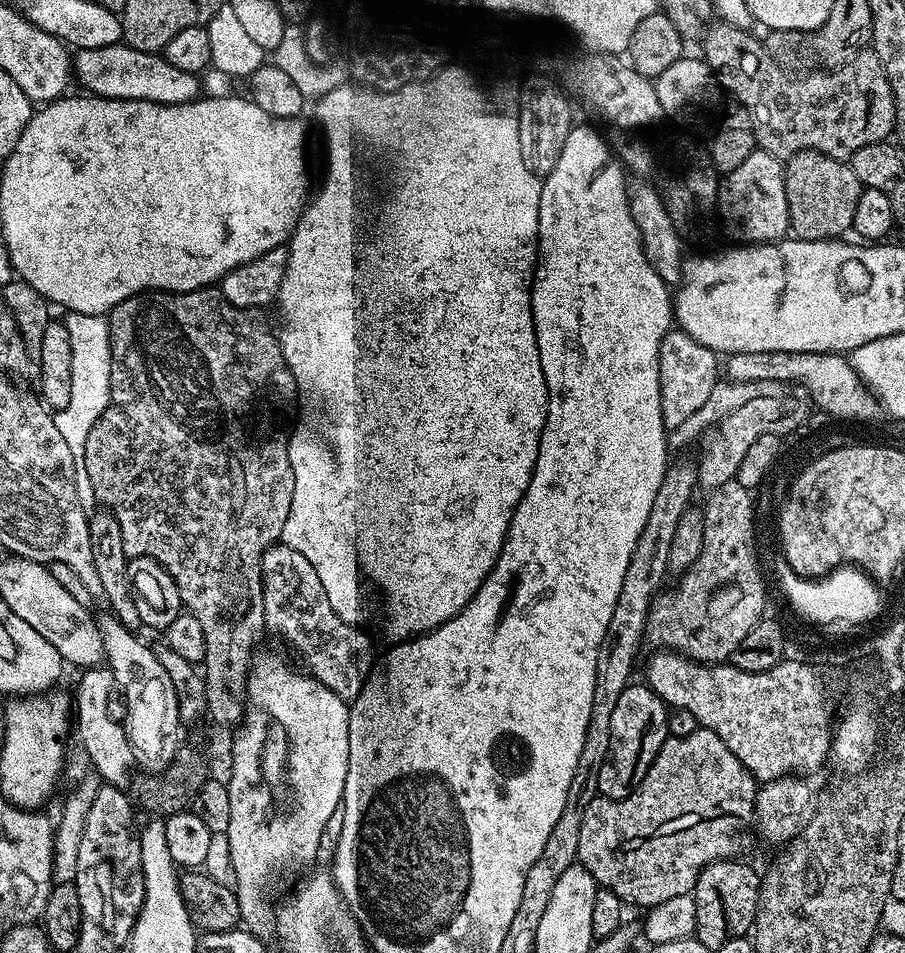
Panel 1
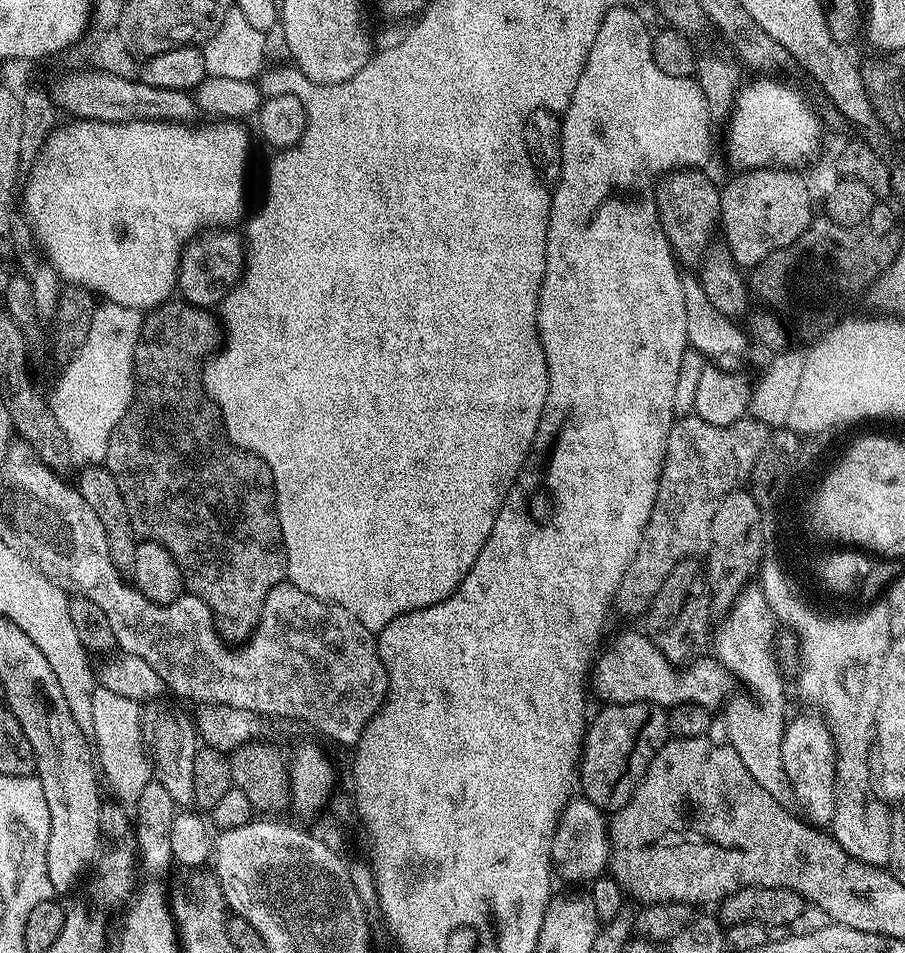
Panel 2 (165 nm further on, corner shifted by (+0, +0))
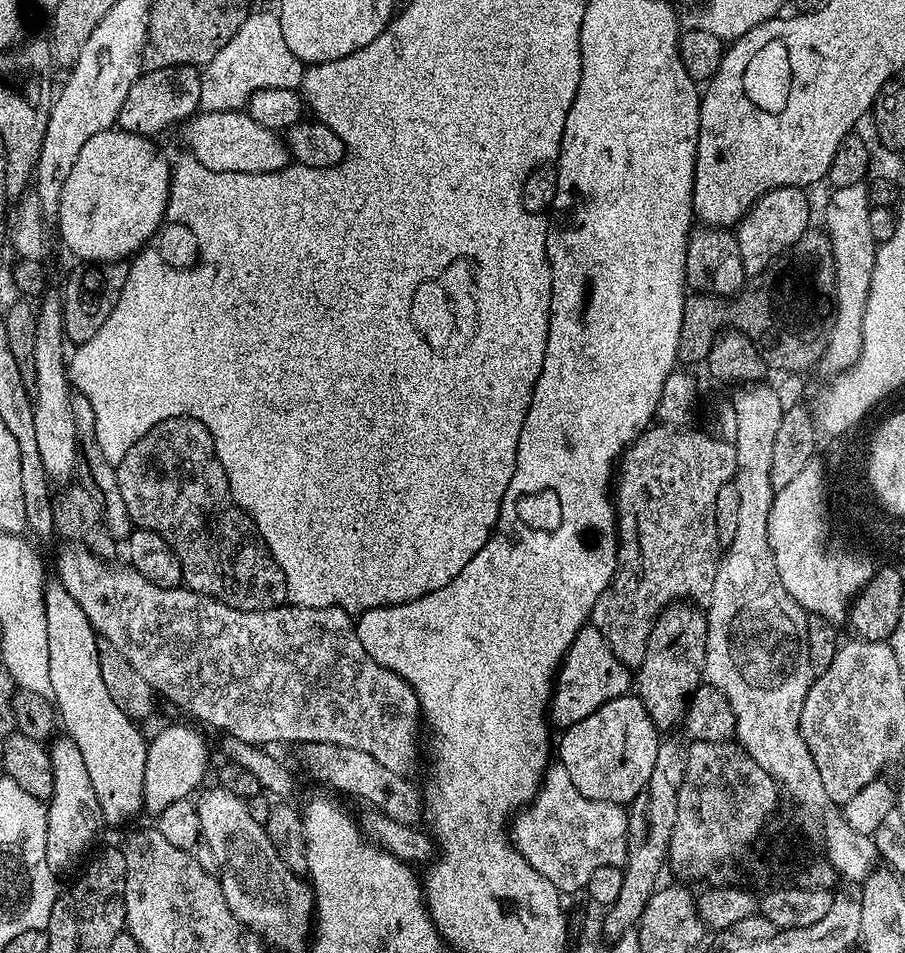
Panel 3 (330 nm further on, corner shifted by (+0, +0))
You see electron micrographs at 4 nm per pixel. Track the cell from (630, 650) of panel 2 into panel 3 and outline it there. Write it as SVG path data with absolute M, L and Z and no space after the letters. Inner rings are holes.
M589 622L584 625L582 630L578 630L578 634L570 646L570 650L564 655L563 662L560 663L559 672L556 673L550 701L551 723L555 727L557 724L557 729L560 730L574 726L578 722L582 722L582 718L590 718L590 714L594 714L594 710L598 710L598 706L602 706L619 696L629 695L633 684L633 673L612 653L610 646L606 642L606 638L602 638L600 631Z

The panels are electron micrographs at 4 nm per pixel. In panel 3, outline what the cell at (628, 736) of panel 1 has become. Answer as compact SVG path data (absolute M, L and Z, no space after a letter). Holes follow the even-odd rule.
M629 694L619 696L594 710L590 718L582 718L574 726L563 729L558 740L558 763L566 768L571 781L578 788L578 793L585 795L590 800L601 800L631 805L632 799L641 792L650 778L650 770L654 770L654 758L658 758L658 750L662 743L661 729L654 726L650 714L646 714L646 706L642 706L639 696Z

